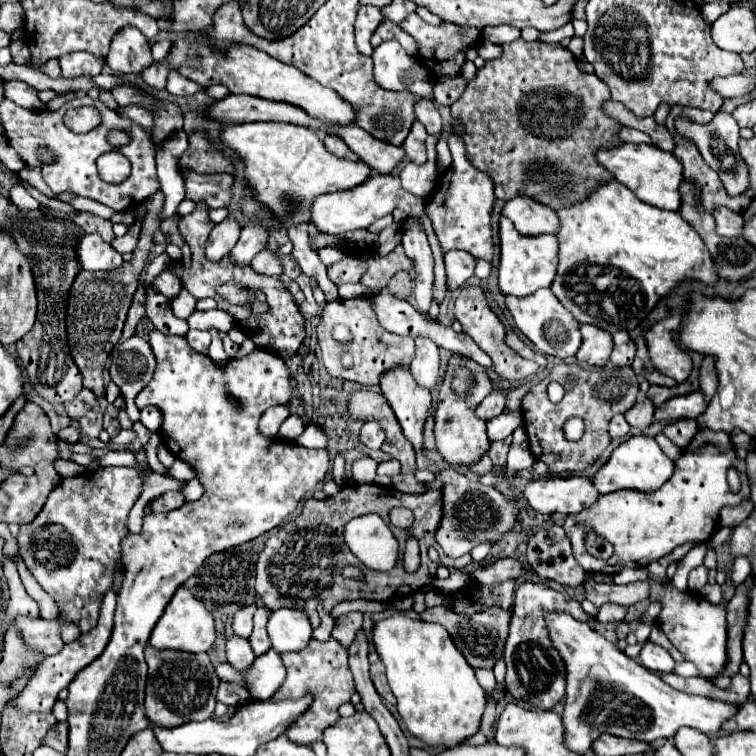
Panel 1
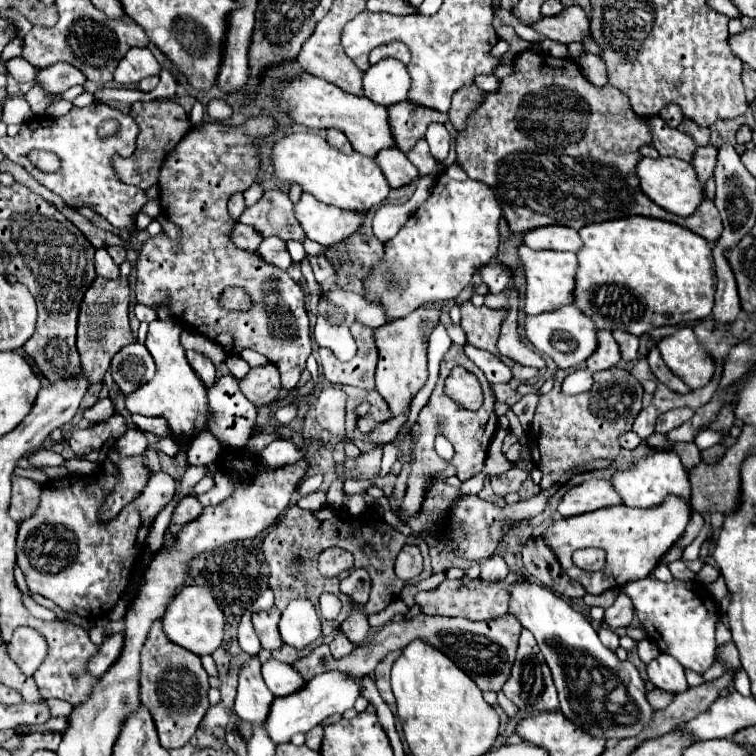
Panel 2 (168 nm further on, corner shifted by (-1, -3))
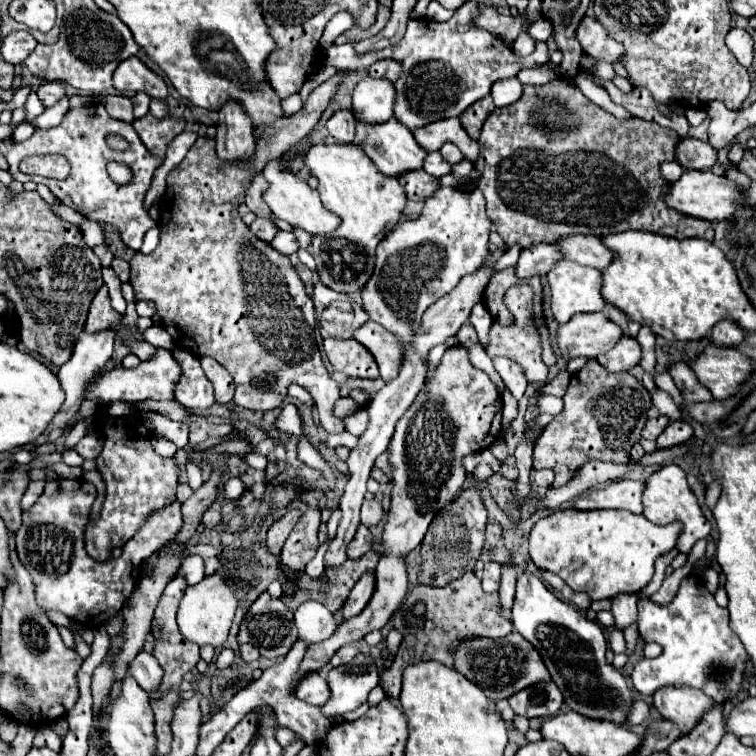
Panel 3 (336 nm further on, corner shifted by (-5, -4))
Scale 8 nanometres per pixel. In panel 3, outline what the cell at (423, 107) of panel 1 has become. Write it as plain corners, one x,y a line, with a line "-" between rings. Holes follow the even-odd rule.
447,142
447,144
443,144
443,148
439,150
441,152
441,156
449,162
449,164
459,164
465,156
461,154
461,150
459,148
455,148
451,142

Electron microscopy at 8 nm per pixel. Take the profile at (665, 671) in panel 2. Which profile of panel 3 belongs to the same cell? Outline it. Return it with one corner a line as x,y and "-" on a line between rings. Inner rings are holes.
673,686
659,690
653,696
653,706
665,720
669,720
681,730
681,736
685,736
697,726
703,714
715,706
715,702
701,690

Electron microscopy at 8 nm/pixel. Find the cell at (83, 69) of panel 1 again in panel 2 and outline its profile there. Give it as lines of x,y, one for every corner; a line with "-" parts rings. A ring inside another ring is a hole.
59,61
47,69
41,69
37,81
41,81
43,87
51,93
63,93
73,85
83,85
87,77
83,77
83,73
79,73
79,69
75,69
73,65

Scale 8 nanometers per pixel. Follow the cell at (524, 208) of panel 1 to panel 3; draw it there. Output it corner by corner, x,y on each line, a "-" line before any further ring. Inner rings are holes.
565,236
557,244
563,250
563,256
567,260
573,260
597,270
607,268
607,264
611,264
611,258
613,258
613,252
607,250
607,246
603,246
601,238

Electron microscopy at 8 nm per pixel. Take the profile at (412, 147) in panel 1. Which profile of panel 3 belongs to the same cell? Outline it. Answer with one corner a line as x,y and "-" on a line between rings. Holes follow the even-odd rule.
429,152
425,158
423,170
435,178
441,178
445,174
451,174
451,164
447,160
443,160
443,156
439,152

